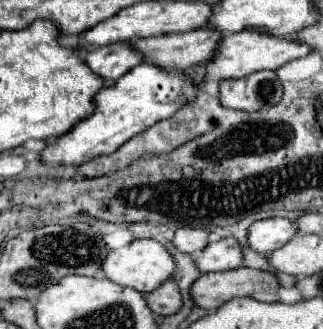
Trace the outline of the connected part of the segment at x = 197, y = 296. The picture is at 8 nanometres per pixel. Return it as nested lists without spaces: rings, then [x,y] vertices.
[[[235,268],[225,272],[203,274],[191,286],[191,296],[197,306],[213,312],[221,304],[237,296],[251,296],[261,302],[277,302],[279,288],[281,288],[279,278],[271,272],[253,268]]]

